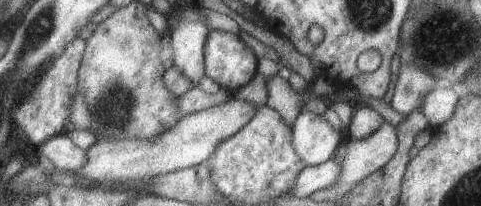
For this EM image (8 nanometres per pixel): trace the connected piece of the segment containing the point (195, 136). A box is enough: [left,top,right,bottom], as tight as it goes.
[72,99,256,181]

